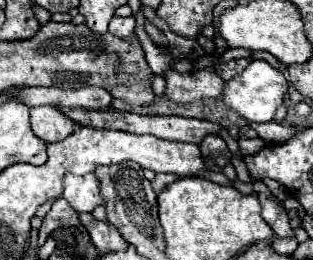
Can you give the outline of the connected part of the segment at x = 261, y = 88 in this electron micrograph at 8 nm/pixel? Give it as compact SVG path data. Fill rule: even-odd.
M252 60L242 74L226 82L222 102L250 122L272 122L278 106L282 106L284 102L286 92L288 92L288 80L278 68L272 68L264 60Z

